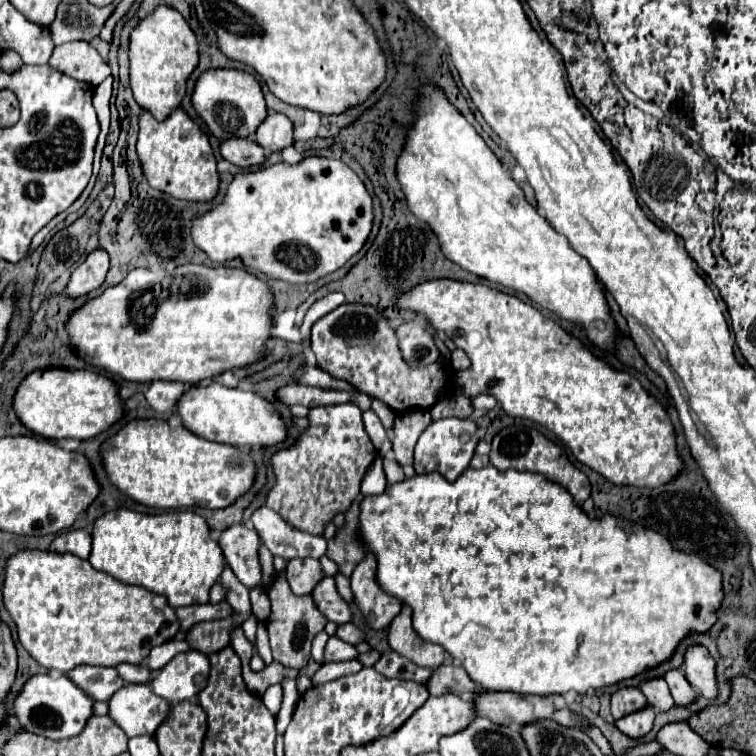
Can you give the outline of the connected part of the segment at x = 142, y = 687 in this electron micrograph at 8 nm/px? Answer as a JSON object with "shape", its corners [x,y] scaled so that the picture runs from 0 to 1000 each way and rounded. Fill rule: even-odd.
{"shape":[[[169,903],[156,911],[143,927],[143,948],[169,972],[201,972],[220,943],[225,930],[201,917],[196,903]]]}

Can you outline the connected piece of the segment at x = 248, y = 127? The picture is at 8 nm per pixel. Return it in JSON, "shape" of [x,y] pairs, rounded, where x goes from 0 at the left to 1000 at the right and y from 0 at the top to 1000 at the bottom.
{"shape":[[[272,91],[257,110],[254,139],[265,157],[275,165],[275,173],[288,184],[331,181],[349,160],[352,134],[344,110],[336,99],[320,91]]]}

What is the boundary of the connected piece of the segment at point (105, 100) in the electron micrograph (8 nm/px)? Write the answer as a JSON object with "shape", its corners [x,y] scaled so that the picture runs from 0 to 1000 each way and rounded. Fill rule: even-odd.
{"shape":[[[148,102],[138,104],[124,118],[124,144],[130,149],[130,160],[132,160],[138,179],[140,179],[140,171],[146,165],[146,126],[148,126]]]}

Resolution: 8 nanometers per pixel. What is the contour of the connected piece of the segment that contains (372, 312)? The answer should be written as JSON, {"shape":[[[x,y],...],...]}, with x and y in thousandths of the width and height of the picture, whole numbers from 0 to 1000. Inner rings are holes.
{"shape":[[[452,401],[444,411],[437,411],[429,422],[421,422],[413,430],[410,451],[421,483],[429,491],[444,501],[468,507],[476,517],[508,530],[524,546],[534,546],[545,538],[566,541],[577,533],[577,522],[590,517],[595,509],[595,488],[582,478],[571,485],[540,485],[529,475],[524,443],[516,427],[495,406],[479,401]]]}

